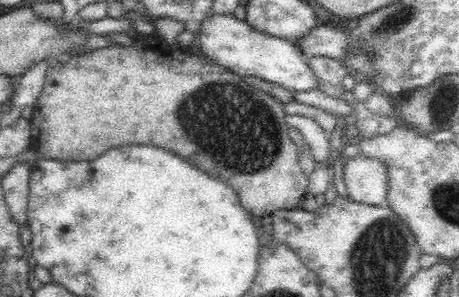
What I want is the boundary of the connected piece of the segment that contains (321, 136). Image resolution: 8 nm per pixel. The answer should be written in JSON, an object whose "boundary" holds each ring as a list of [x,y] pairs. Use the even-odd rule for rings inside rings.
{"boundary":[[[285,114],[285,124],[298,129],[310,149],[316,164],[328,161],[333,166],[336,156],[331,156],[331,146],[327,133],[309,117]]]}

